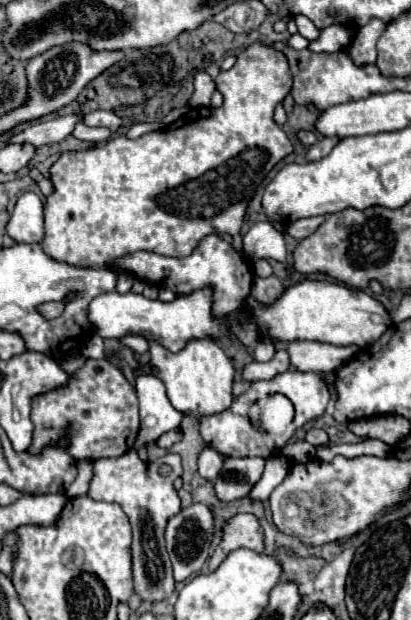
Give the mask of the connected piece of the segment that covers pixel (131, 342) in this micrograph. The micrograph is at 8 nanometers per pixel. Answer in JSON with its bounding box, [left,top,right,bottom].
[120,334,148,354]

